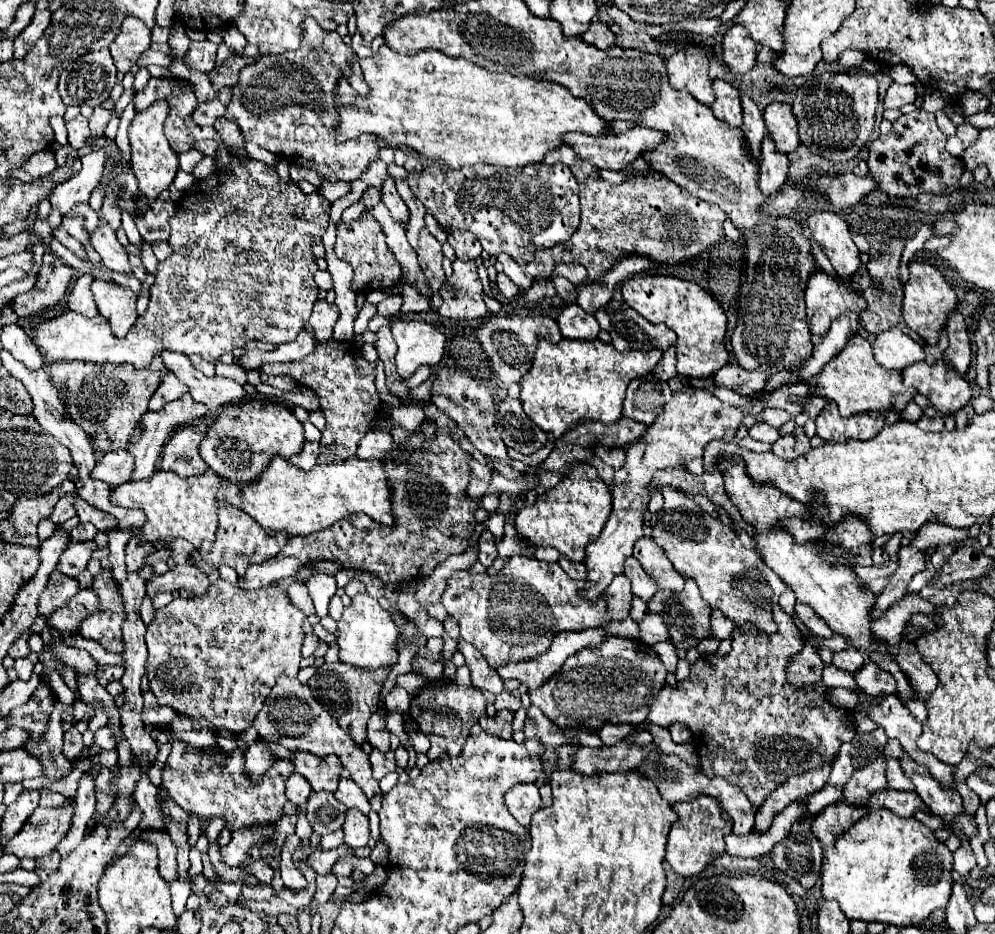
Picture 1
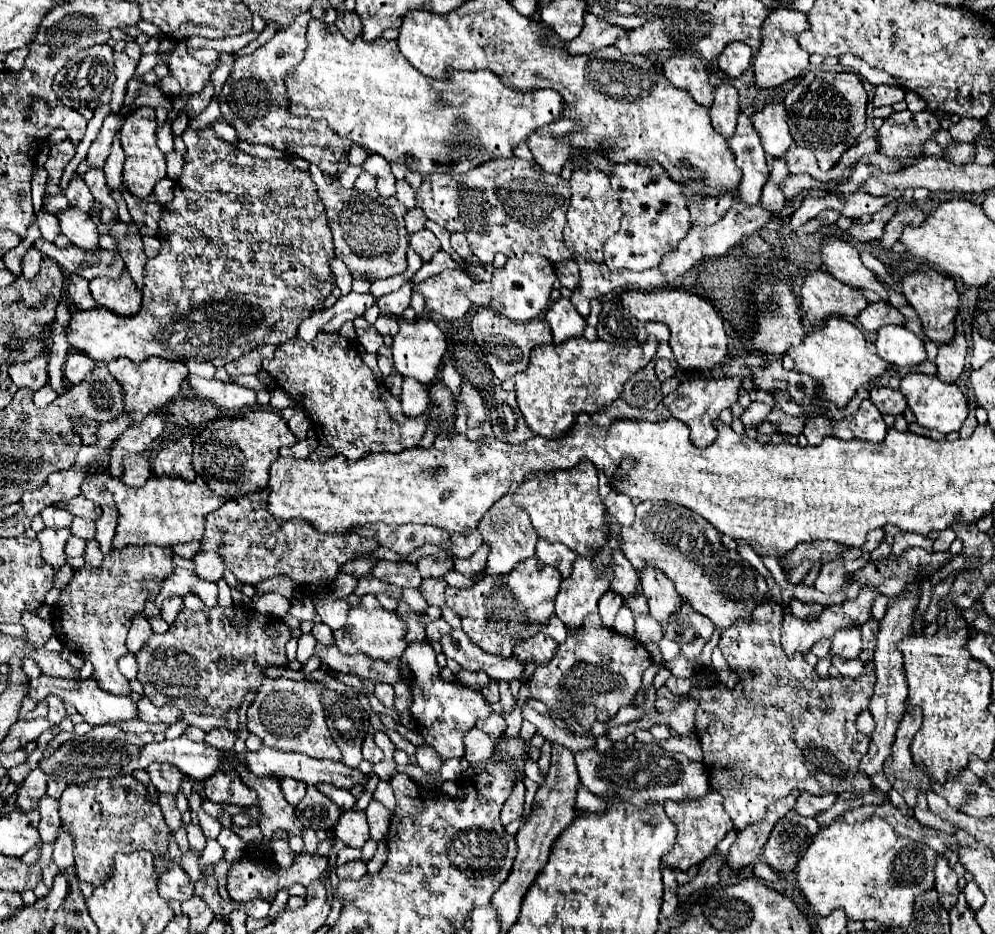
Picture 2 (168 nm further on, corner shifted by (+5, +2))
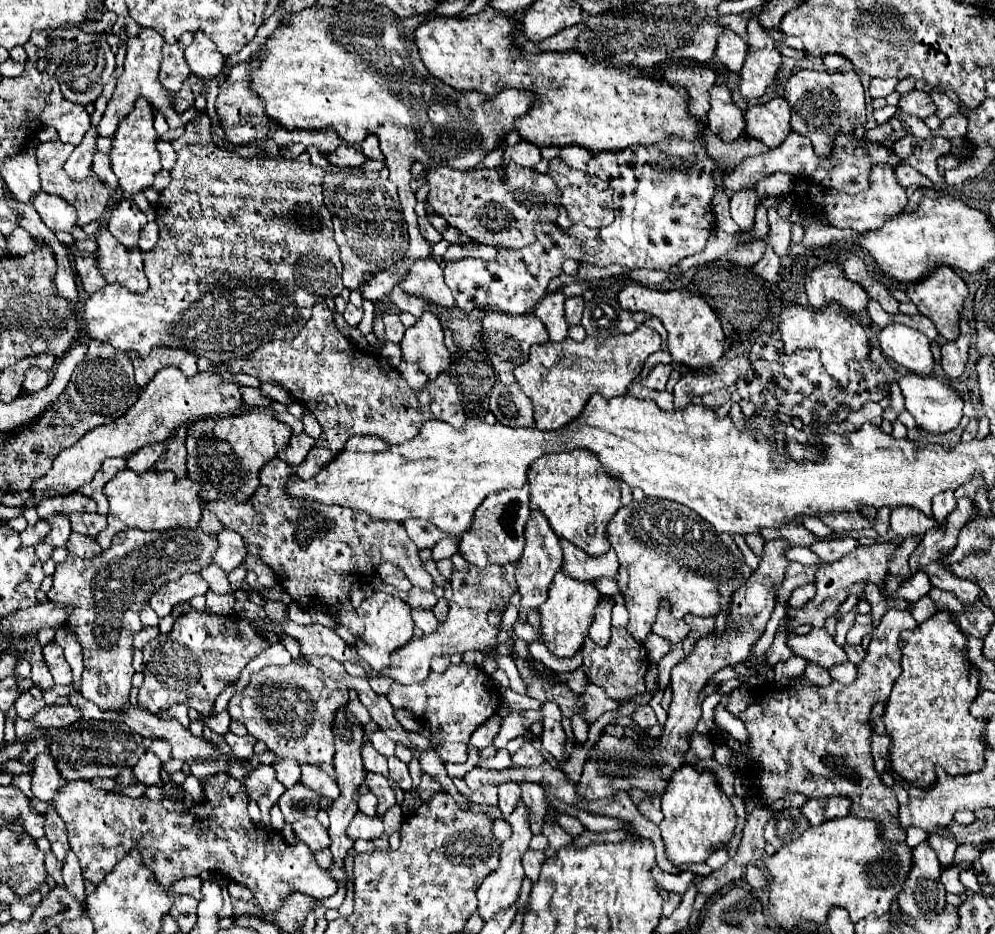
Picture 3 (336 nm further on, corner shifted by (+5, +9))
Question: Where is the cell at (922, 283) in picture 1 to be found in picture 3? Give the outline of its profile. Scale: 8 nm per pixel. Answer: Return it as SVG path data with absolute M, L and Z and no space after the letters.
M951 267L937 269L927 279L913 283L907 289L907 295L917 305L919 313L923 313L925 317L929 317L935 323L941 337L945 337L947 341L957 339L957 335L959 335L959 311L963 307L963 299L967 297L967 285Z

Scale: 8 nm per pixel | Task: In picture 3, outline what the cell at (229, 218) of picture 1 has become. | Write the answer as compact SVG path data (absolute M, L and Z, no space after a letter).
M203 113L199 119L189 121L185 125L185 133L173 141L173 149L177 153L177 163L171 169L171 183L161 191L159 201L155 203L155 223L159 225L159 243L151 251L143 252L145 275L149 275L149 289L143 295L135 295L123 285L113 283L99 289L85 301L83 307L83 325L91 339L111 343L119 351L135 351L137 355L145 357L155 347L173 347L185 349L197 357L205 357L213 363L225 363L231 359L241 359L247 353L253 353L259 345L267 341L281 339L289 341L299 333L299 329L309 321L311 309L317 301L327 297L337 297L343 289L341 283L341 261L339 261L339 247L333 239L333 223L331 213L323 203L323 175L325 171L309 161L307 153L301 153L295 159L287 159L283 155L269 157L269 155L255 155L255 157L241 157L237 151L221 149L211 137L211 119Z

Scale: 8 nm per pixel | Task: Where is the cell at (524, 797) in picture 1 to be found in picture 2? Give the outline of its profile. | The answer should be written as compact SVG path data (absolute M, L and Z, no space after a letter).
M515 782L515 788L501 810L501 822L505 826L523 816L523 798L525 798L525 786L523 786L523 782Z

